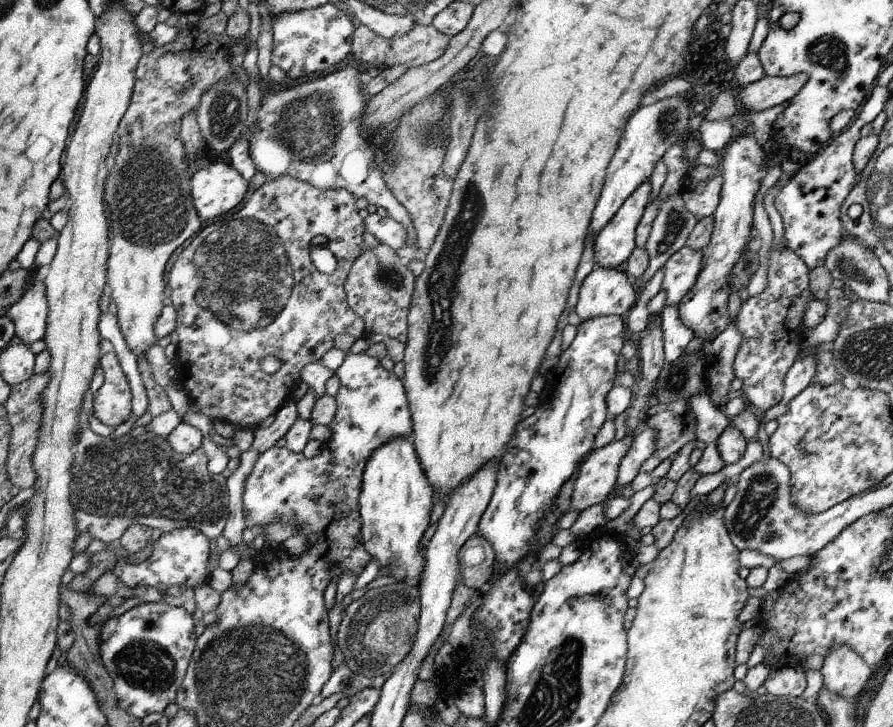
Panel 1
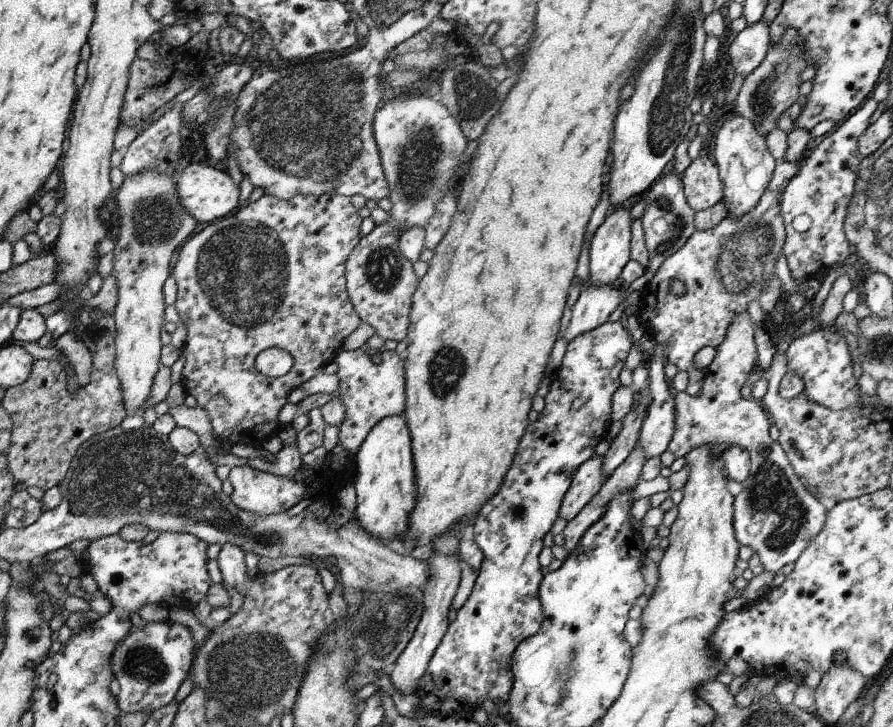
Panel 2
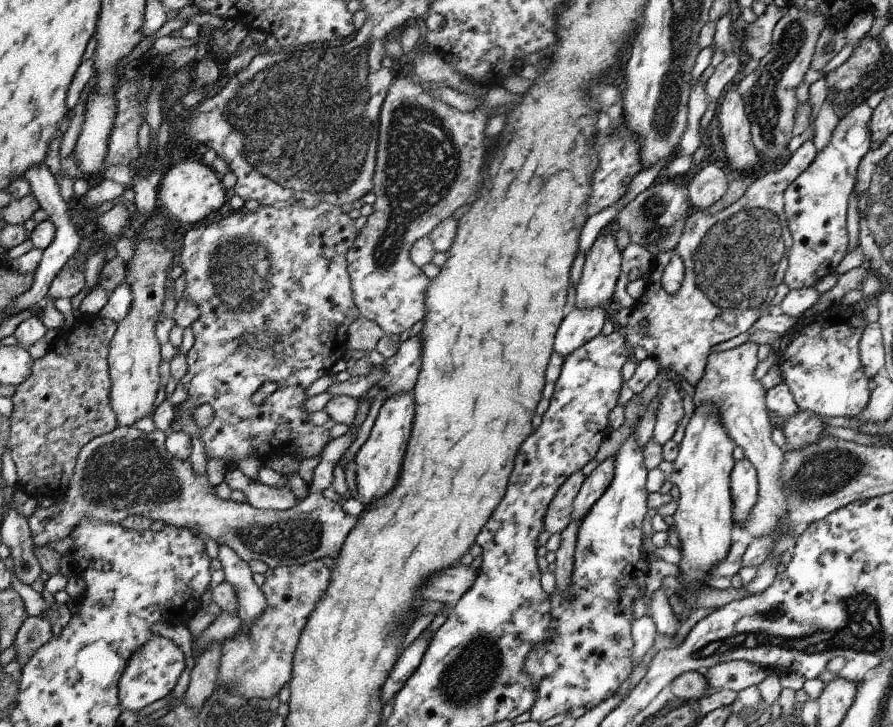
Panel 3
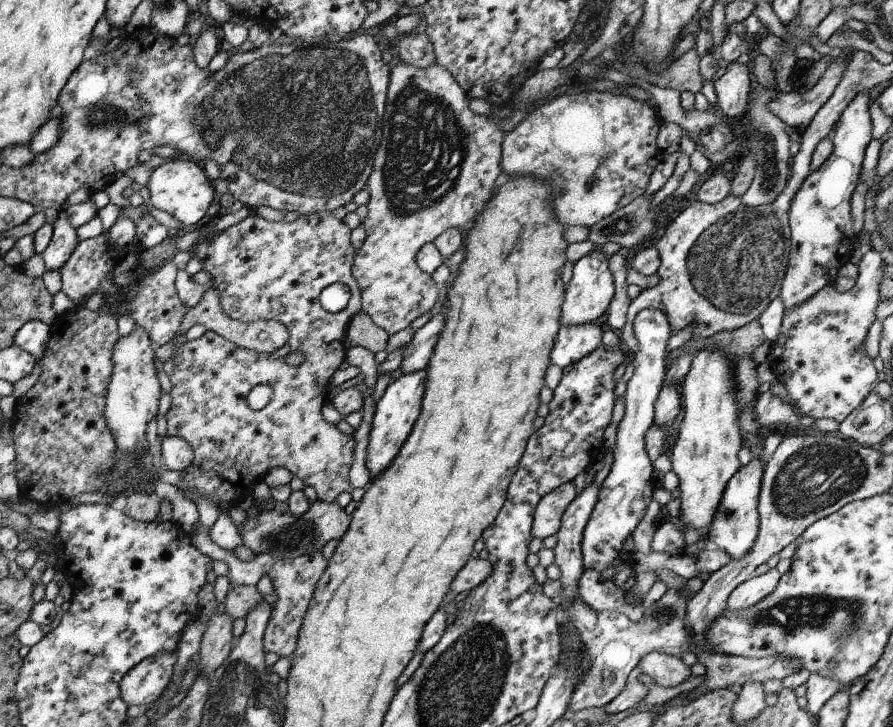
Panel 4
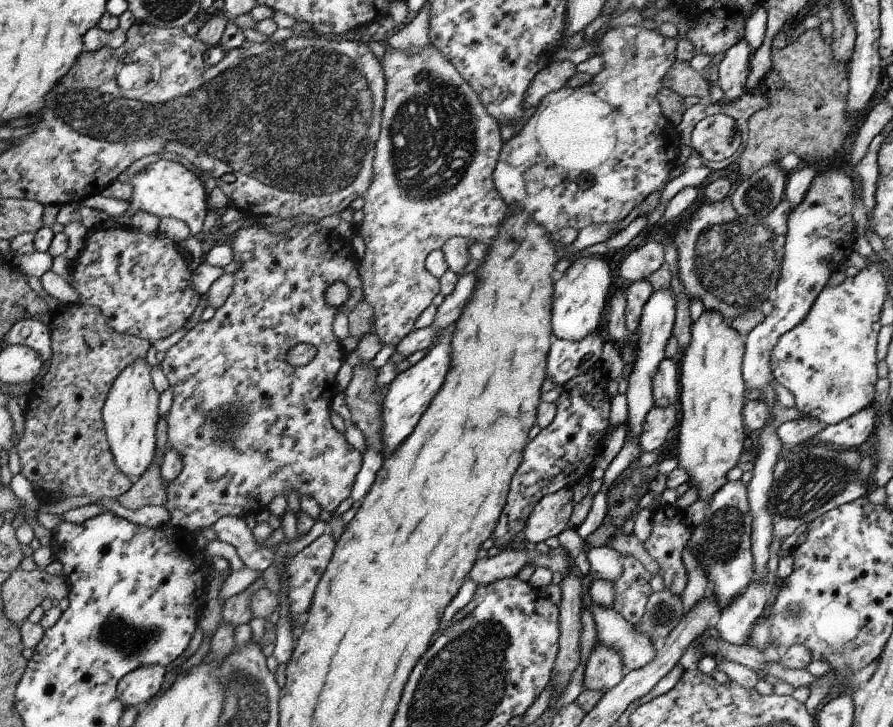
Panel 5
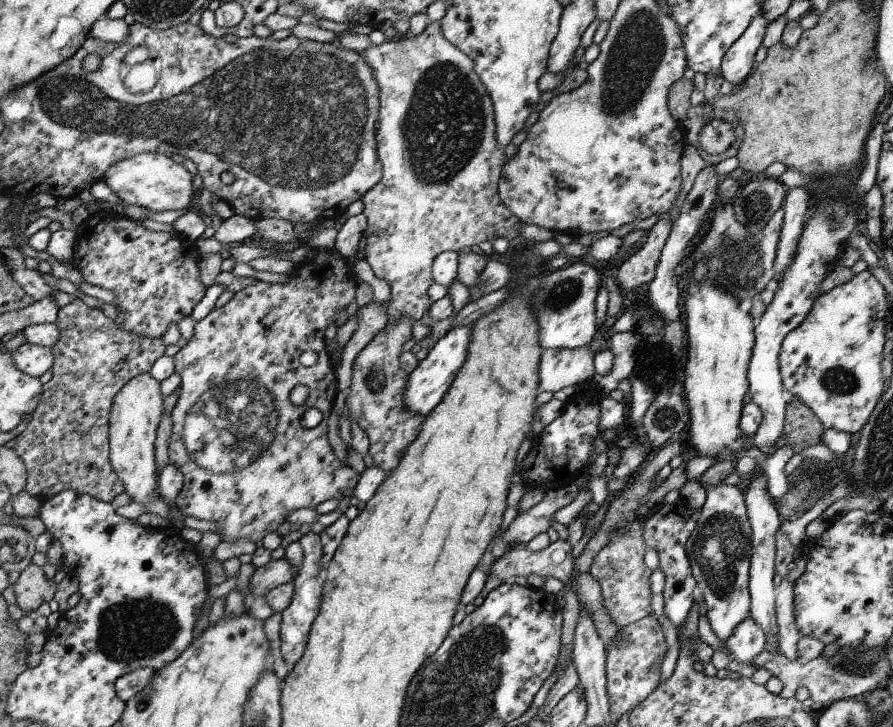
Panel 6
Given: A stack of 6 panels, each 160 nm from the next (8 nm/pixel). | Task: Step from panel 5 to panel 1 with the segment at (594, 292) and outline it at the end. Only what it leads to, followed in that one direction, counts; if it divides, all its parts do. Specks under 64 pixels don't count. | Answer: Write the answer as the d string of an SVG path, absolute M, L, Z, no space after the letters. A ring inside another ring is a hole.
M650 179L642 181L622 203L612 220L597 234L593 242L595 266L623 268L635 249L635 230L651 201Z

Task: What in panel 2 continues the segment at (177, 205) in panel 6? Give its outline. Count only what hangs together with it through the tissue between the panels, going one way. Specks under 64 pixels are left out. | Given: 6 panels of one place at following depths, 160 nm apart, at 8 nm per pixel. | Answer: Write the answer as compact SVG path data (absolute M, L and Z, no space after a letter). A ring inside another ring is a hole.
M191 163L184 169L180 169L182 177L178 179L177 189L181 203L186 210L202 224L204 222L214 222L218 218L231 214L232 210L236 210L238 200L240 200L240 188L238 184L232 182L232 178L226 174L226 171L212 168L212 166L204 166L204 164Z

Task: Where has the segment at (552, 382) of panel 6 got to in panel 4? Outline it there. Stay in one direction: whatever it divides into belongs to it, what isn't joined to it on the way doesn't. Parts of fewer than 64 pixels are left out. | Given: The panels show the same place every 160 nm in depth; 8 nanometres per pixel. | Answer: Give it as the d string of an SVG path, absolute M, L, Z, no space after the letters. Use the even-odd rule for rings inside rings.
M593 323L561 325L552 350L551 364L566 368L602 344L603 331Z

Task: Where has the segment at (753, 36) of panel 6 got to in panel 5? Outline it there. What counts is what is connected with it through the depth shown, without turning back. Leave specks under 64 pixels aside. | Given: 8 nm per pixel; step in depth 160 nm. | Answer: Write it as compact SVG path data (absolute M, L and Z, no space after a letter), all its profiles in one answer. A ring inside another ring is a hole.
M746 40L738 41L727 51L718 67L717 84L723 92L724 101L734 102L744 95L746 79L751 69L751 59L754 50Z

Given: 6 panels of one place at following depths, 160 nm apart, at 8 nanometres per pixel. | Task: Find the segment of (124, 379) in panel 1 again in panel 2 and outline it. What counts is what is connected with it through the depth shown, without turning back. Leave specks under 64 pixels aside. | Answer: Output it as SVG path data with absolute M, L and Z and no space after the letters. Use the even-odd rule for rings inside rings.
M102 332L102 337L96 338L94 342L96 352L91 354L93 360L91 381L85 387L80 386L76 396L71 396L67 392L66 372L64 366L57 360L36 360L32 374L24 383L6 389L1 403L14 419L13 446L10 447L9 461L14 476L23 488L38 486L46 492L52 486L58 486L68 474L81 444L94 435L117 427L128 416L115 367L115 335Z

